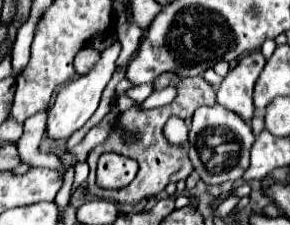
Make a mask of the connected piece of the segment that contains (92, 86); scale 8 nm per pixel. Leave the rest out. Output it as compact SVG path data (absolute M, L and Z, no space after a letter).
M115 41L115 45L101 51L99 61L85 75L77 77L75 81L67 83L65 87L61 87L61 91L57 93L57 99L53 103L53 109L47 113L49 115L47 117L47 135L51 139L65 141L73 131L81 129L87 123L87 119L95 113L95 109L99 105L99 99L101 99L101 93L103 93L103 89L107 87L107 83L111 81L111 77L115 73L115 61L117 61L119 53L121 53L121 43Z

